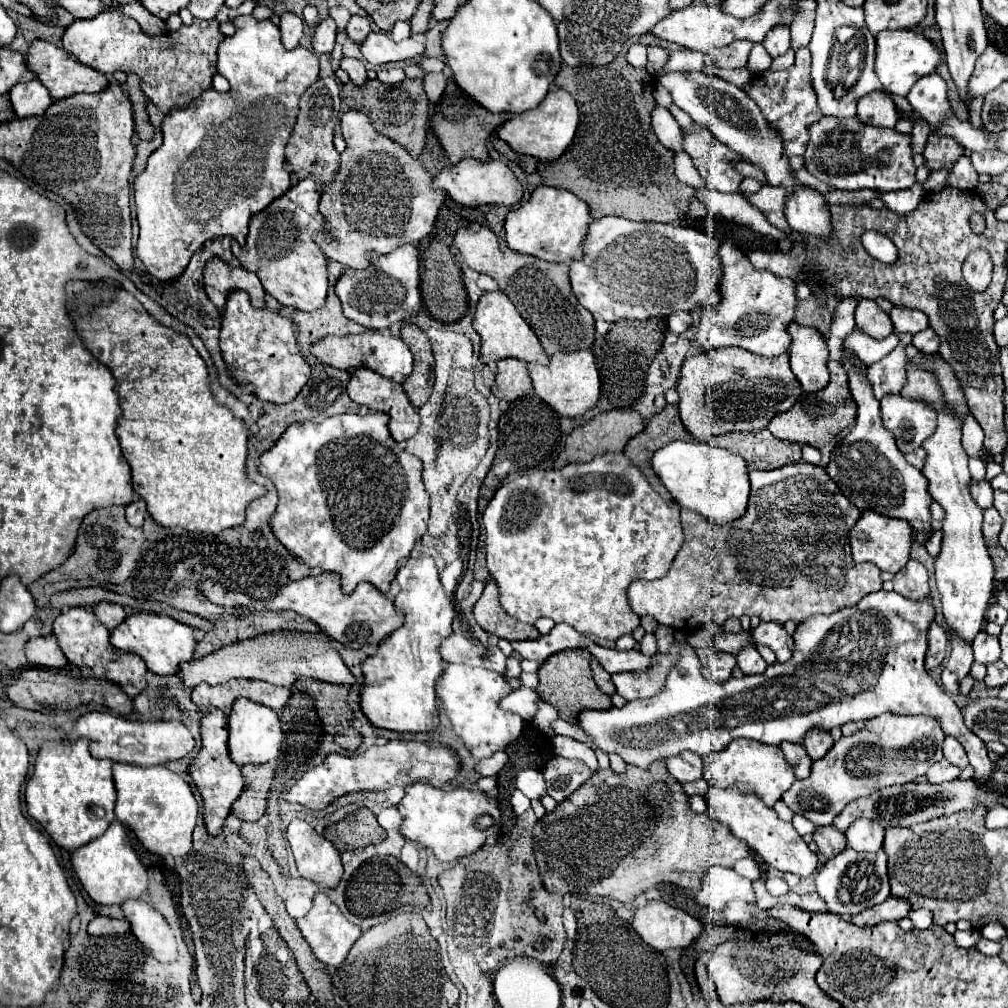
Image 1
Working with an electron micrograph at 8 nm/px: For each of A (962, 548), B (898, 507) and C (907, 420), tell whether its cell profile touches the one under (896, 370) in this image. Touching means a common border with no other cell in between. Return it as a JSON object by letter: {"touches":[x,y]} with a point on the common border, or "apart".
{"A":{"touches":[905,377]},"B":{"touches":[871,388]},"C":{"touches":[889,393]}}

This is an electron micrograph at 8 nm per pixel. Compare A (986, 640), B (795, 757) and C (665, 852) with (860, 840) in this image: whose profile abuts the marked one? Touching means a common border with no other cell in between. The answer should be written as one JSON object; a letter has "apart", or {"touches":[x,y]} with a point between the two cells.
{"A":"apart","B":"apart","C":"apart"}

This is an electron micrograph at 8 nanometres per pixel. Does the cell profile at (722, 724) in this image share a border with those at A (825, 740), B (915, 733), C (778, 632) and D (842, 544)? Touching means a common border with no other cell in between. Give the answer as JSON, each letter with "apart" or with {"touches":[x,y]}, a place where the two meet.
{"A":{"touches":[815,727]},"B":{"touches":[911,715]},"C":{"touches":[791,652]},"D":{"touches":[840,608]}}

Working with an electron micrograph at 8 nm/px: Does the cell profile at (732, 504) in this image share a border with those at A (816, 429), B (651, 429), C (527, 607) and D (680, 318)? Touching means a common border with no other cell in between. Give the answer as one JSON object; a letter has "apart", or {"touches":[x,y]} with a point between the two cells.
{"A":"apart","B":{"touches":[654,471]},"C":{"touches":[676,502]},"D":"apart"}

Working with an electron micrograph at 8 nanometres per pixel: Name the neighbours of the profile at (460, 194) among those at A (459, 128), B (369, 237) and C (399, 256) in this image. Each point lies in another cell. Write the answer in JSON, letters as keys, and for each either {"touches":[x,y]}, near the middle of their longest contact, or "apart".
{"A":{"touches":[472,158]},"B":{"touches":[438,187]},"C":"apart"}

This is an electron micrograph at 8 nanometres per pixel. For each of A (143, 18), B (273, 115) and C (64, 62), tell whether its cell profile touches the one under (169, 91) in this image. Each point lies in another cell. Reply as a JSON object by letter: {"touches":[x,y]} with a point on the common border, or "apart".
{"A":{"touches":[139,24]},"B":{"touches":[189,104]},"C":{"touches":[82,62]}}

